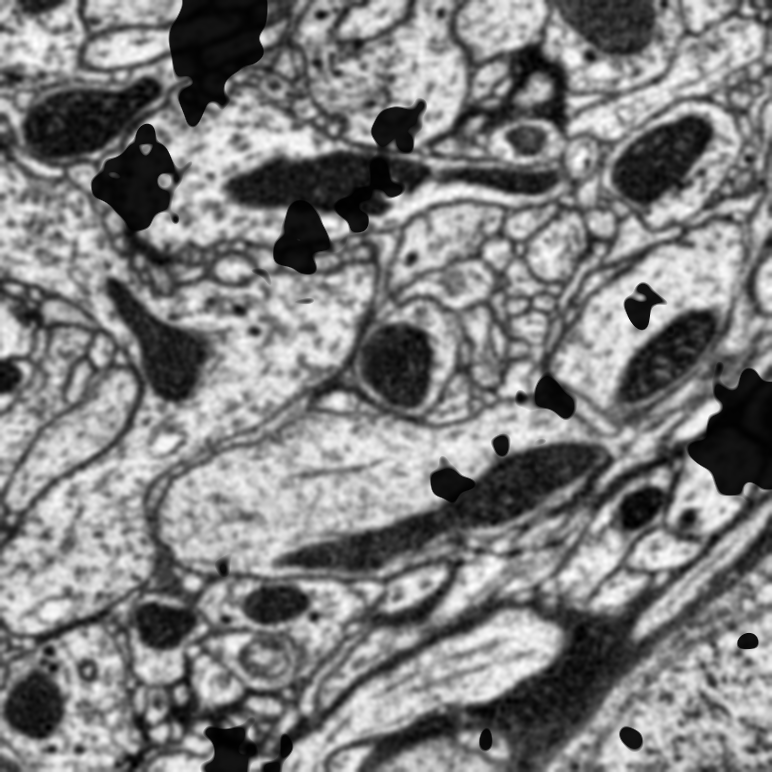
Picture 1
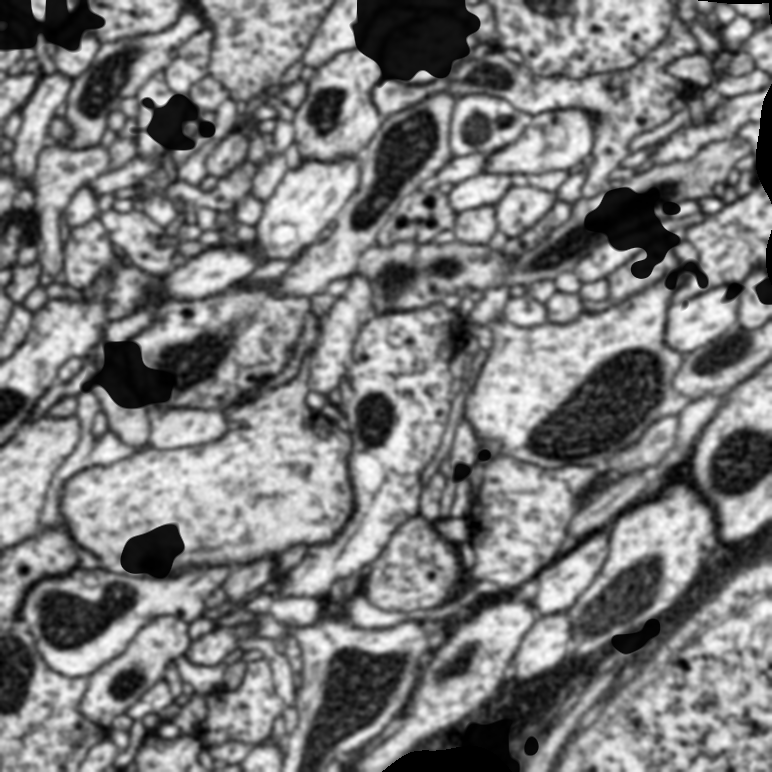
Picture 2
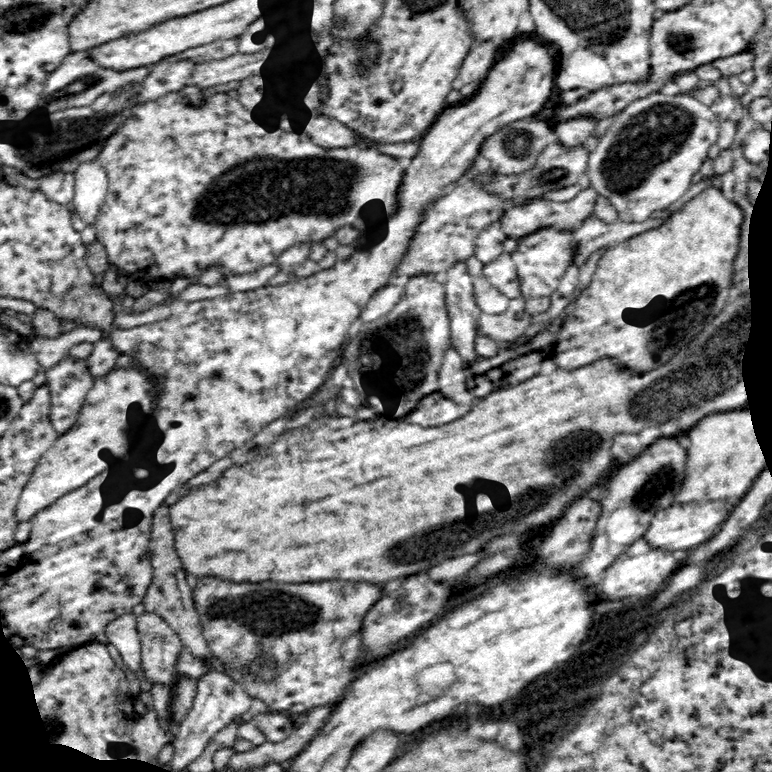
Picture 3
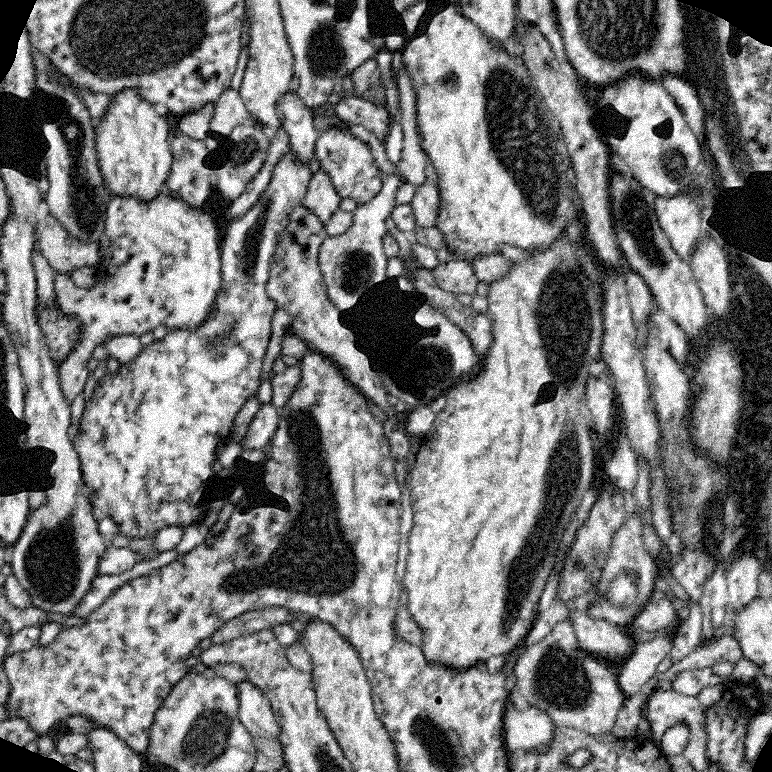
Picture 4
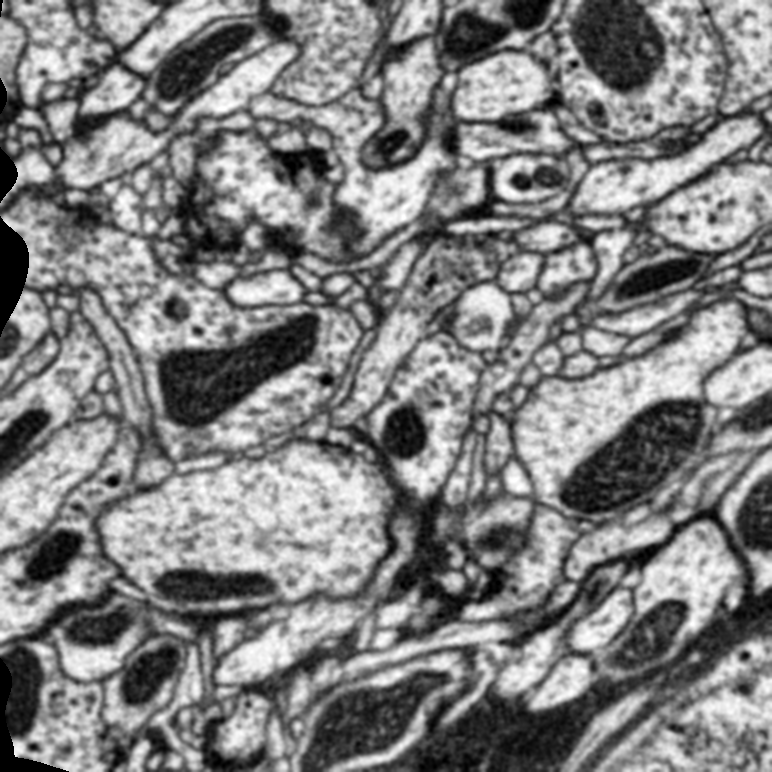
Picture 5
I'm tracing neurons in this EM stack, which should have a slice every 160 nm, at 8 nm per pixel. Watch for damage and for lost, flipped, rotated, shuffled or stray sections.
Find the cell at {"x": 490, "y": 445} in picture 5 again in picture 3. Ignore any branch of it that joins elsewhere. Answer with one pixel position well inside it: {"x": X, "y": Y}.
{"x": 463, "y": 313}

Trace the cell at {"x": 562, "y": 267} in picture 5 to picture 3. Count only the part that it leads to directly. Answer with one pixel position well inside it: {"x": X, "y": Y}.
{"x": 540, "y": 261}

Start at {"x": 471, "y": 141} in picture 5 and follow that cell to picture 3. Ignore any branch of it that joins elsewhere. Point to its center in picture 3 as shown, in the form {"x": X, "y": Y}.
{"x": 477, "y": 65}

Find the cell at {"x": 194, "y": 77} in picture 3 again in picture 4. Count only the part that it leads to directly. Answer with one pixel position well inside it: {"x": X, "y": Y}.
{"x": 77, "y": 194}

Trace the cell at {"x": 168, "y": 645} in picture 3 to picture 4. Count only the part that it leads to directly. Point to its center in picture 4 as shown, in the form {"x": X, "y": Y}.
{"x": 577, "y": 690}

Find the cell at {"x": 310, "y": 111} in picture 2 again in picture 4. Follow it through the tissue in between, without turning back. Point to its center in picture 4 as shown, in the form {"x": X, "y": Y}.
{"x": 65, "y": 252}

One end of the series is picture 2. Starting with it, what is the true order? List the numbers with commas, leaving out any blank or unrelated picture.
2, 5, 4, 1, 3

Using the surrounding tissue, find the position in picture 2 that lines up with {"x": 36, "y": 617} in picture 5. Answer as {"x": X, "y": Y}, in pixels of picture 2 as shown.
{"x": 33, "y": 608}

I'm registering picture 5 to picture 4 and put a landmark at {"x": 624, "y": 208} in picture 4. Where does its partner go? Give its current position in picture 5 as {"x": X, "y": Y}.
{"x": 627, "y": 562}

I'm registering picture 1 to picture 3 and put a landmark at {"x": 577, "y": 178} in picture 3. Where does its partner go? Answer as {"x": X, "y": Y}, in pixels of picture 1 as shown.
{"x": 599, "y": 185}

